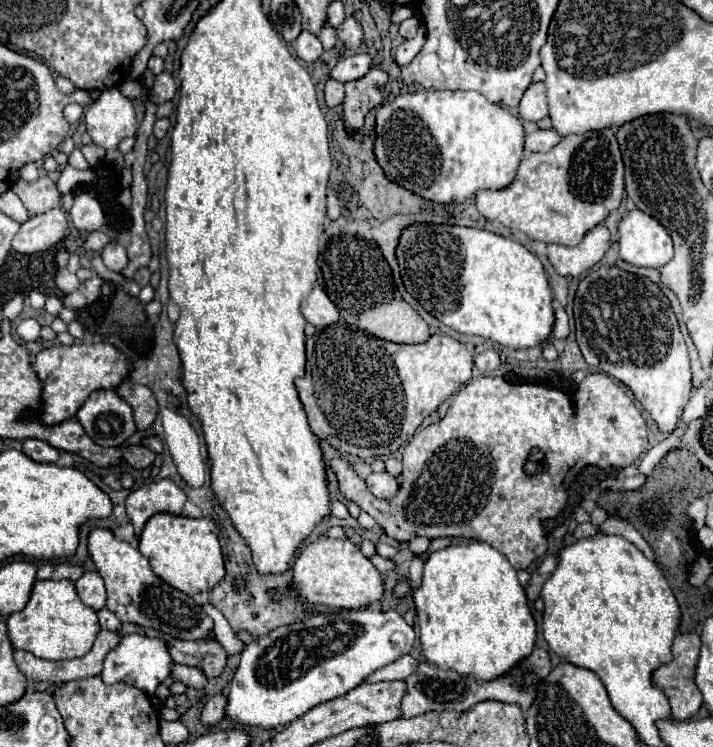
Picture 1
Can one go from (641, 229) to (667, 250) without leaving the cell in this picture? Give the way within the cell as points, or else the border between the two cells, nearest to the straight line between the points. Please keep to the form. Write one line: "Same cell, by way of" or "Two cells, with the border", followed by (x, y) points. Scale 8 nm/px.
Same cell, by way of (657, 255)

